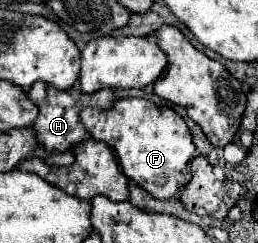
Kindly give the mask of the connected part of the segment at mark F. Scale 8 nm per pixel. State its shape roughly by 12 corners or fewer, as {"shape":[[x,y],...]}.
{"shape":[[118,100],[80,118],[158,200],[180,194],[196,154],[168,106]]}

